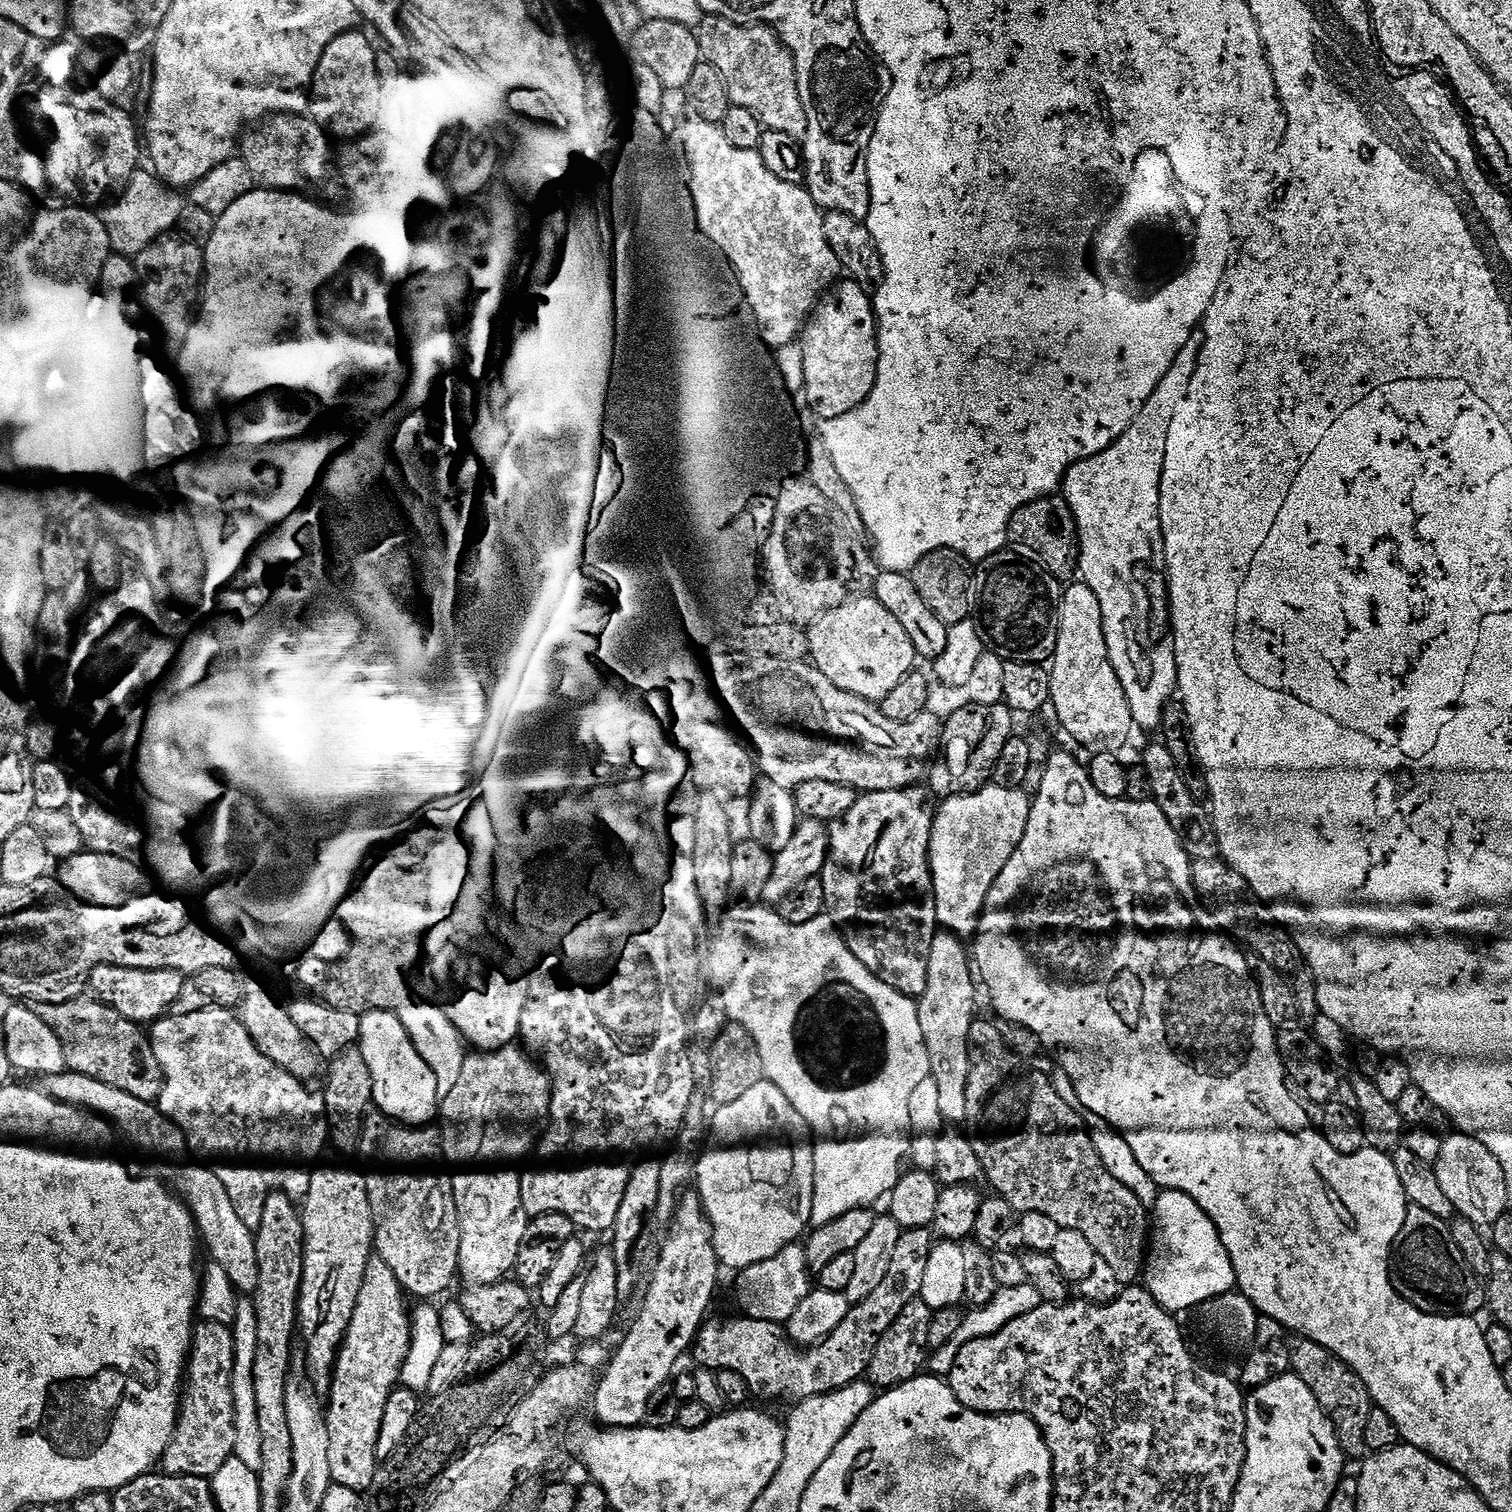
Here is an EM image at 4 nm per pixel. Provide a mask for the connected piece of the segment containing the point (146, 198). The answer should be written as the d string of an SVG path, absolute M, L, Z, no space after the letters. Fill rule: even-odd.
M136 169L125 185L125 192L120 200L112 205L106 214L103 213L102 219L107 228L109 245L115 253L135 256L154 239L159 239L177 225L183 199L176 198L176 194L153 171L146 170Z

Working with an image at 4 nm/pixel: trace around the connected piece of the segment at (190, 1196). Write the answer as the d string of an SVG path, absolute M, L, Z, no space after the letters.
M199 1163L196 1164L170 1169L167 1183L171 1185L175 1195L182 1201L183 1207L190 1213L194 1228L202 1241L203 1251L205 1248L212 1255L211 1263L222 1266L226 1278L230 1278L237 1293L255 1294L258 1290L258 1254L255 1237L251 1231L245 1229L244 1223L234 1214L232 1204L228 1203L211 1171Z

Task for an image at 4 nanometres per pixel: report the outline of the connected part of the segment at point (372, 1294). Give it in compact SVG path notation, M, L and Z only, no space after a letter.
M374 1258L366 1266L366 1278L362 1278L362 1290L358 1290L358 1306L354 1306L354 1318L344 1335L336 1366L332 1370L332 1386L326 1393L326 1419L330 1434L330 1474L337 1488L349 1488L364 1494L371 1488L378 1461L378 1434L382 1430L382 1414L386 1414L386 1402L401 1383L401 1372L411 1348L412 1316L406 1293L398 1278L386 1262Z

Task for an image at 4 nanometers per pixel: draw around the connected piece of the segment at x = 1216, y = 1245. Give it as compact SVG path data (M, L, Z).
M1161 1191L1155 1204L1150 1208L1150 1243L1146 1249L1146 1263L1142 1273L1143 1283L1148 1292L1167 1312L1181 1314L1187 1308L1199 1309L1207 1300L1218 1298L1222 1294L1236 1288L1234 1266L1230 1262L1230 1254L1226 1254L1226 1246L1222 1246L1222 1238L1214 1226L1212 1219L1190 1198L1181 1192Z

